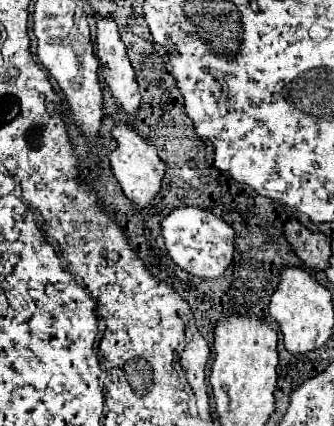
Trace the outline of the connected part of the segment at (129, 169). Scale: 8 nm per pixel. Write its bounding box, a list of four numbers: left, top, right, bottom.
[109,122,165,208]

